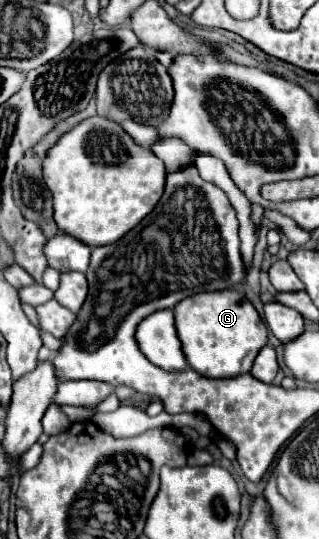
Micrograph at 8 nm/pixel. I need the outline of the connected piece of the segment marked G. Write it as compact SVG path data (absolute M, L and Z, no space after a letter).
M235 288L189 296L173 312L187 364L205 378L235 378L249 372L257 352L267 344L267 328L261 316L245 294Z

